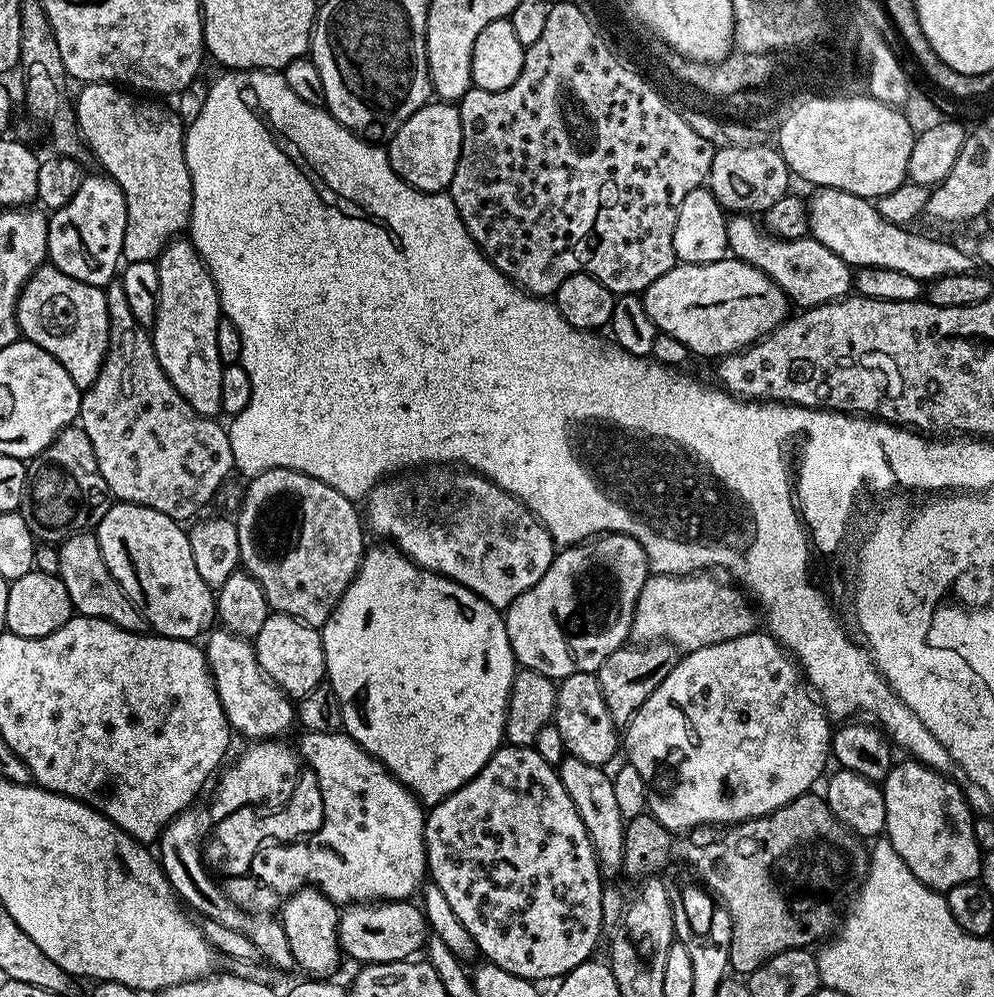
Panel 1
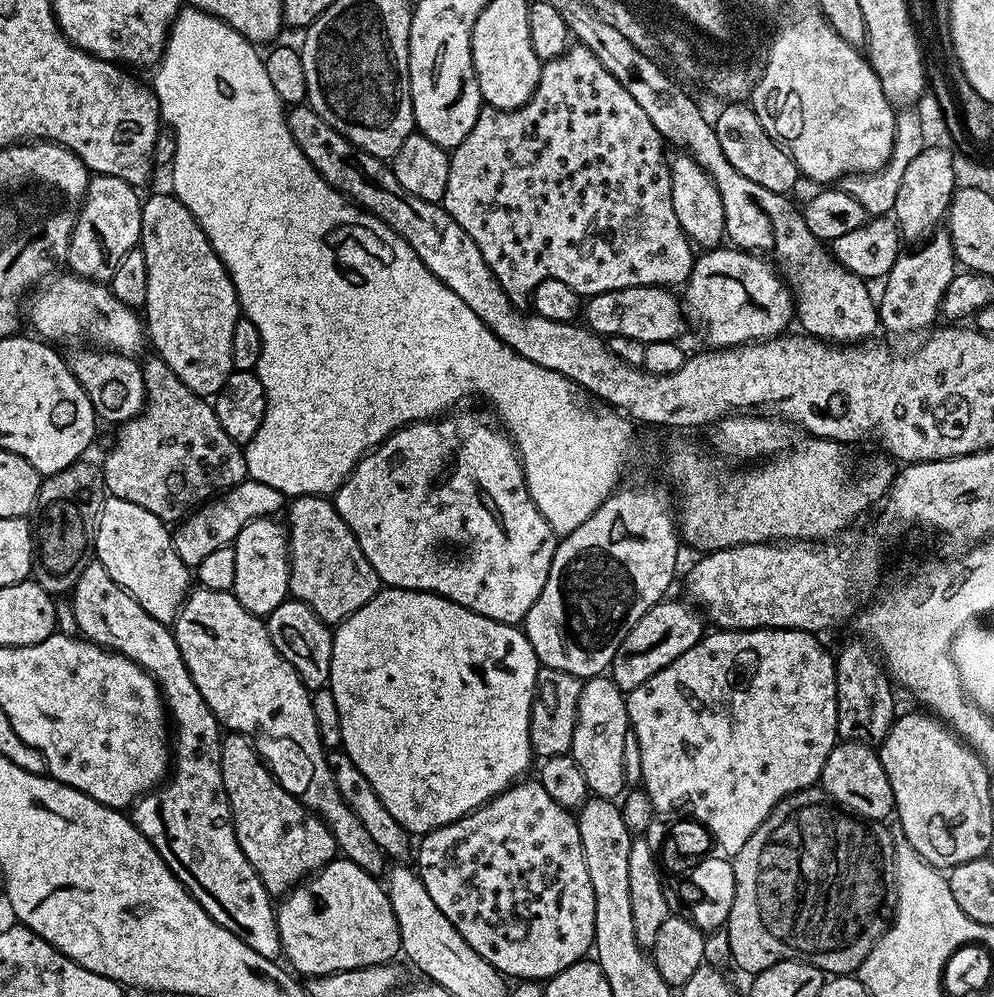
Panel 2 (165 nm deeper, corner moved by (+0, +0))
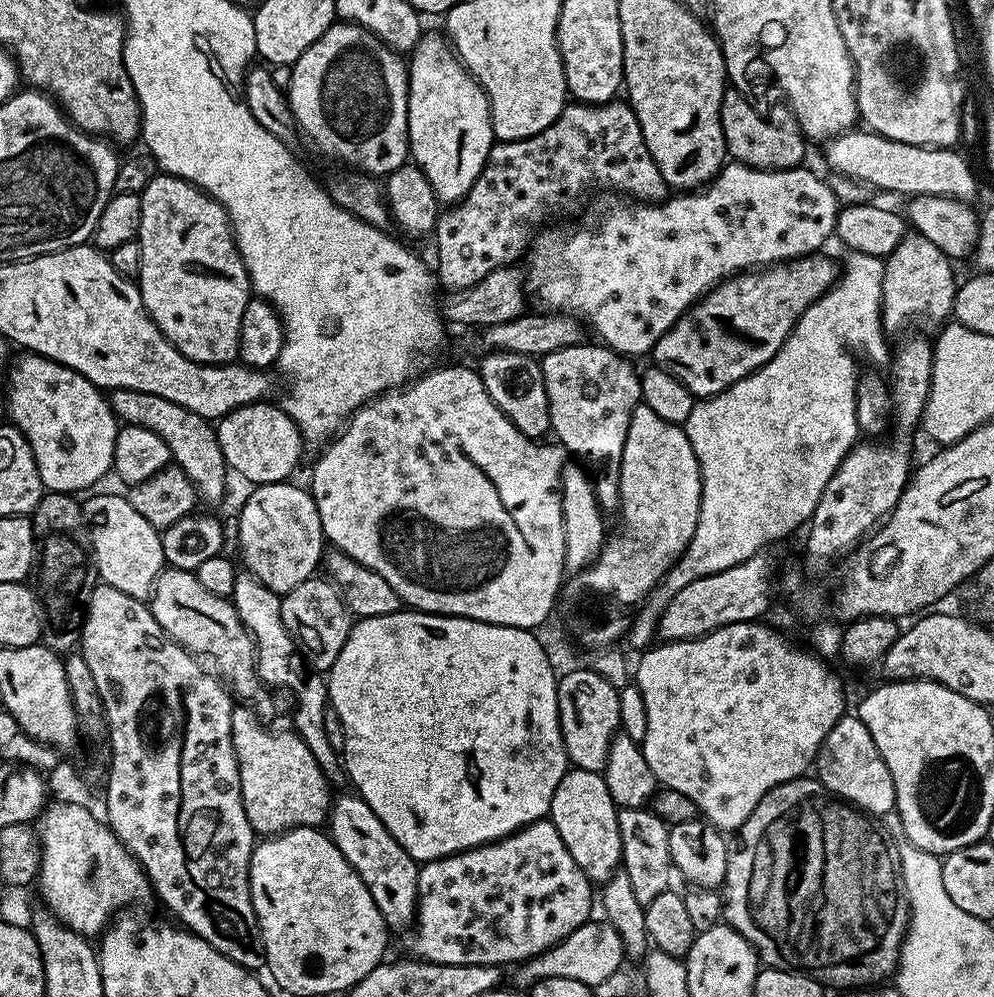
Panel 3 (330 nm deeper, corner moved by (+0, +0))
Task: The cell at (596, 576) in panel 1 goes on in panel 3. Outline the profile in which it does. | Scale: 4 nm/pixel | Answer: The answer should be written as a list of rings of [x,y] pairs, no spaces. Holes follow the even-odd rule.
[[[643,402],[637,404],[630,418],[630,430],[626,430],[626,446],[622,450],[620,463],[618,517],[624,525],[617,536],[609,535],[605,539],[591,564],[567,577],[558,604],[559,611],[564,611],[563,623],[577,645],[585,644],[591,650],[604,650],[627,634],[640,603],[651,592],[653,595],[660,580],[688,549],[688,543],[694,538],[694,530],[698,526],[699,513],[700,467],[690,446],[690,438],[681,425],[658,418],[658,414],[654,414],[654,410]]]

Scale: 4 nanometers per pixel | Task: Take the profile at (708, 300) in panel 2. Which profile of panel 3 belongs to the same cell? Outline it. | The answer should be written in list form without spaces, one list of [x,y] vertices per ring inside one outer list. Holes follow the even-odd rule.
[[[824,255],[803,256],[801,260],[790,260],[787,264],[774,264],[759,270],[749,270],[732,276],[729,280],[723,280],[712,291],[700,297],[685,312],[683,318],[653,346],[651,359],[656,359],[653,361],[659,367],[674,374],[674,378],[685,384],[696,398],[717,396],[739,380],[745,380],[763,364],[770,362],[774,354],[778,354],[800,315],[835,284],[838,275],[837,261],[835,264],[830,257]]]

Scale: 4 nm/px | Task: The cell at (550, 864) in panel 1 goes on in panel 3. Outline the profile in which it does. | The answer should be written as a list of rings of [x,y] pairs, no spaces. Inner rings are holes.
[[[548,818],[535,820],[492,844],[421,863],[419,869],[412,948],[428,963],[515,966],[555,947],[593,915],[594,885],[570,858],[562,834]]]

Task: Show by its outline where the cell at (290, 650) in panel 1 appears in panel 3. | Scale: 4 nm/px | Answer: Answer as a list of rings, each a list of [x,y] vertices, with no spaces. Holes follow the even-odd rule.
[[[313,578],[294,586],[294,590],[283,593],[282,622],[286,622],[286,630],[292,641],[300,649],[305,661],[315,671],[324,674],[332,669],[342,646],[346,646],[348,635],[354,623],[354,617],[340,595],[340,589],[331,579]]]

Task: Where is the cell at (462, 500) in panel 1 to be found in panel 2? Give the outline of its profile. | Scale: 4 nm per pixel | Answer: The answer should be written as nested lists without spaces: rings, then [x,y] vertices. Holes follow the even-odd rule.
[[[454,412],[441,415],[434,420],[417,420],[415,424],[399,428],[387,440],[376,445],[368,455],[363,456],[356,463],[354,470],[334,493],[334,503],[342,522],[350,526],[358,546],[362,546],[362,554],[366,554],[370,566],[374,566],[378,578],[387,587],[405,588],[415,592],[433,592],[439,596],[445,596],[447,600],[458,602],[486,618],[494,618],[503,624],[519,625],[526,618],[530,606],[538,602],[538,594],[542,594],[542,586],[546,586],[546,578],[550,574],[550,562],[556,553],[558,537],[538,510],[536,503],[530,498],[524,477],[524,465],[520,463],[512,437],[495,423],[488,424],[487,418],[480,412]]]

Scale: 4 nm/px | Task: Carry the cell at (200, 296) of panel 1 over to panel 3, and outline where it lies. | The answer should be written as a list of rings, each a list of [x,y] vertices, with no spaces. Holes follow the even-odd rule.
[[[157,174],[140,198],[142,266],[138,277],[140,297],[158,330],[186,358],[199,364],[231,364],[240,354],[242,314],[252,292],[252,283],[240,257],[228,215],[218,201],[201,188],[177,176]]]

